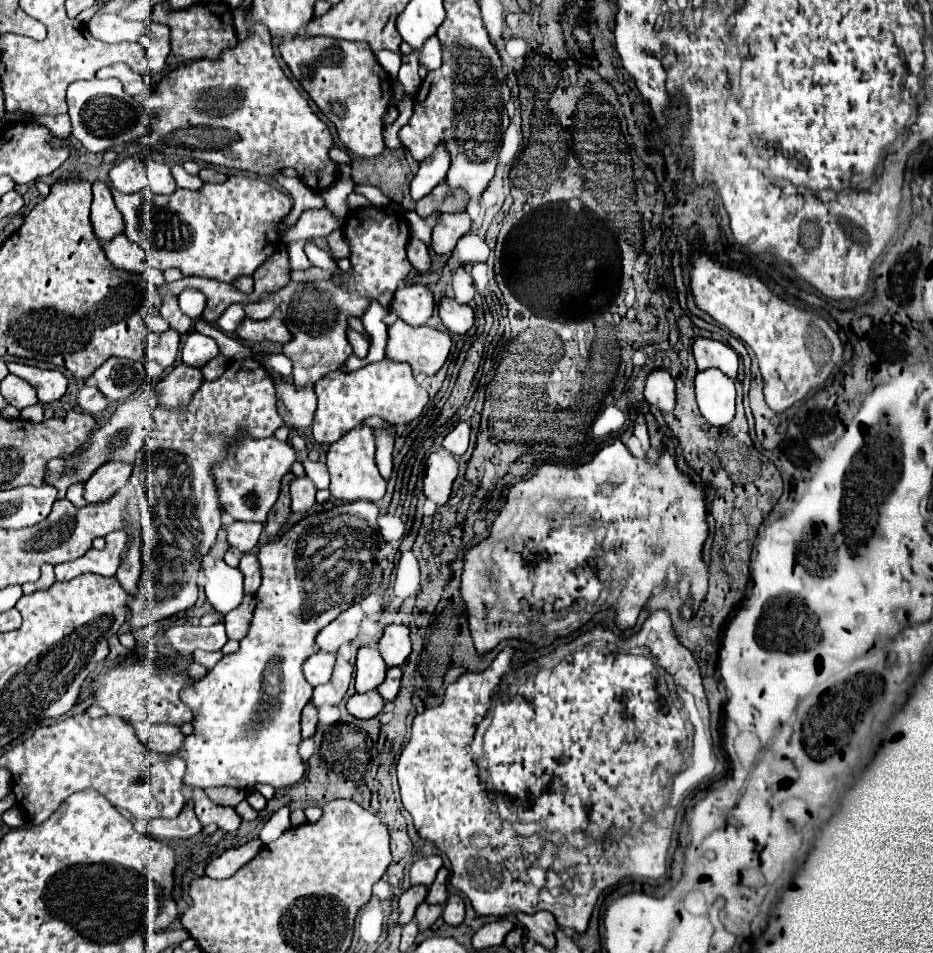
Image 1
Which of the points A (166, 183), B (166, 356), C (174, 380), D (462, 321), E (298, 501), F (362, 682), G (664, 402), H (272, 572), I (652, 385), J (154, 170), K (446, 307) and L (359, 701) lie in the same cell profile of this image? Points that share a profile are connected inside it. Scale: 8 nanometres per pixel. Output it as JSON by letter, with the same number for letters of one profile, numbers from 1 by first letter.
{"A":1,"B":2,"C":3,"D":4,"E":5,"F":6,"G":7,"H":8,"I":7,"J":1,"K":4,"L":9}

